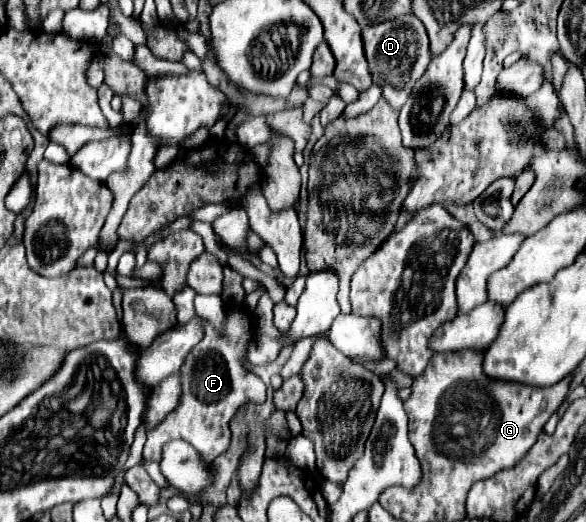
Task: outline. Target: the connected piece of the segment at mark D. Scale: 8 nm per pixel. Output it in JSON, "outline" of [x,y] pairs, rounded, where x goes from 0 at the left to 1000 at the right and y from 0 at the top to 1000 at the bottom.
{"outline":[[[677,33],[647,48],[630,48],[616,59],[619,71],[619,90],[623,90],[623,105],[630,113],[633,125],[640,125],[640,136],[633,132],[633,140],[643,148],[643,155],[650,159],[654,170],[654,186],[664,193],[664,201],[681,213],[691,193],[698,190],[698,178],[705,174],[705,163],[712,159],[712,151],[725,140],[735,105],[732,105],[732,75],[725,63],[722,44],[708,33]]]}

